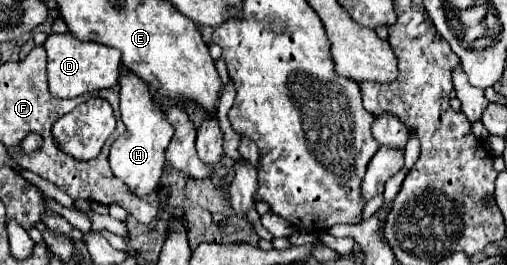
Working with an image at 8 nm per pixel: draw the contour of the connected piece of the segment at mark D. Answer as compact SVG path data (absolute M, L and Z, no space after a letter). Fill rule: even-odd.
M52 33L52 35L48 35L48 39L44 41L44 49L46 49L46 55L48 55L50 93L54 97L72 99L72 97L88 93L88 91L114 87L118 83L120 57L122 57L122 53L118 49L100 45L100 43L80 41L72 33L64 33L64 35Z

